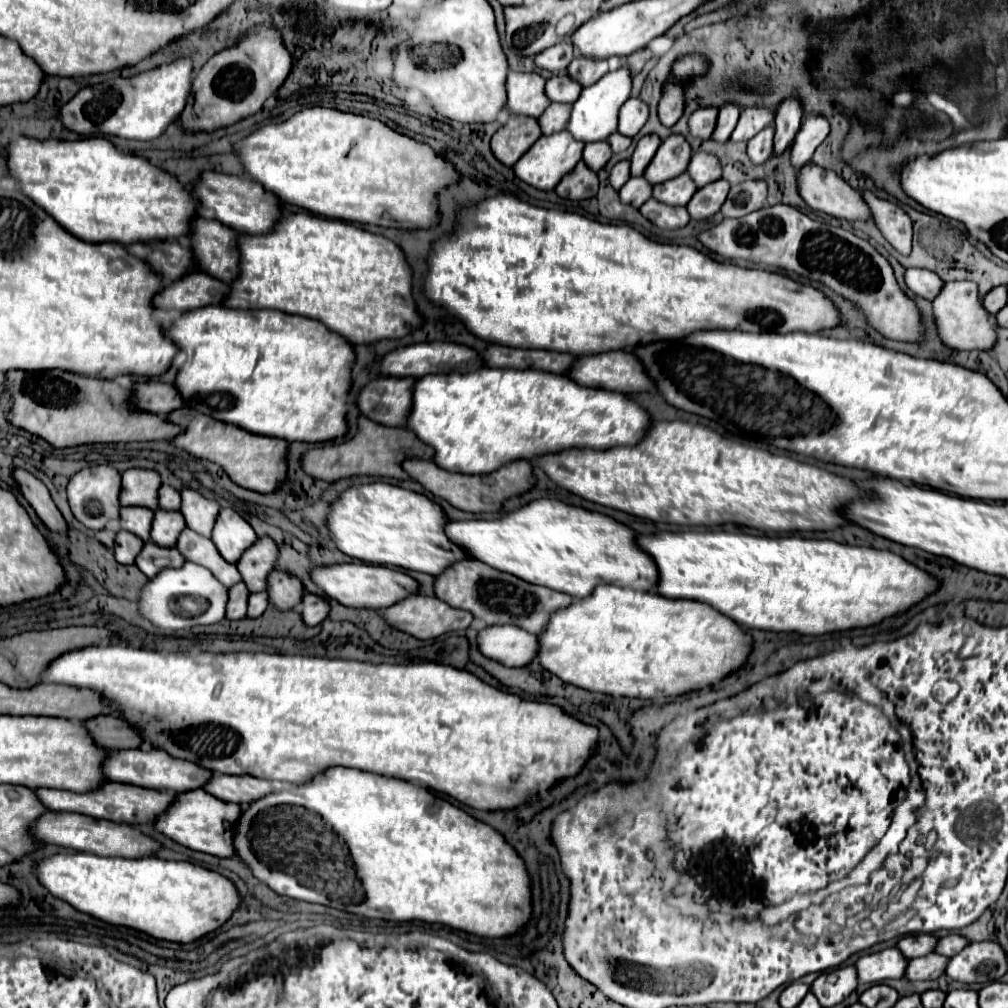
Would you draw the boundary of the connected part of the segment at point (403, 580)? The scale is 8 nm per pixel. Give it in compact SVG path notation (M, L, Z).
M340 563L340 565L314 565L310 569L312 581L330 597L346 607L368 607L382 609L394 605L402 597L416 593L416 581L402 571L394 571L382 565L364 563Z

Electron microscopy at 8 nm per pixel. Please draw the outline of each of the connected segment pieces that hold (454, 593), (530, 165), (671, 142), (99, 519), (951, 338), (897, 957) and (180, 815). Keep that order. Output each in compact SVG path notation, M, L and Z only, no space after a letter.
M464 559L446 567L440 575L434 575L434 593L450 607L470 611L476 619L482 619L486 625L518 625L530 633L538 633L546 625L552 611L570 605L572 597L566 593L552 591L548 587L526 583L510 573L496 571L480 561Z
M568 131L540 137L536 145L530 147L522 159L518 159L514 173L528 185L550 191L570 169L574 169L578 159L582 159L582 149L584 145L574 141Z
M670 135L668 139L662 141L658 153L646 167L644 177L652 185L674 179L686 171L690 157L692 157L692 151L686 139L682 135Z
M96 465L96 467L86 467L82 471L78 471L74 477L70 477L68 487L68 503L70 509L74 513L74 517L84 523L88 529L104 529L104 525L110 519L118 519L118 493L120 493L120 473L110 467L110 465Z
M972 281L944 283L938 297L932 299L932 313L934 313L938 337L950 349L958 349L958 351L982 349L984 351L984 349L990 349L990 345L994 345L996 341L996 335L994 335L996 323L990 319L988 311L978 301L978 289L976 289L976 283Z
M884 949L864 955L856 961L858 983L876 983L884 979L900 979L904 975L908 959L898 949Z
M194 789L194 791L178 793L174 797L174 801L170 803L170 807L154 819L154 827L168 839L172 839L188 849L202 851L202 853L216 855L216 857L230 857L234 853L234 849L232 849L234 831L228 825L234 823L238 819L238 815L240 815L240 805L220 801L214 795L204 793L202 789Z

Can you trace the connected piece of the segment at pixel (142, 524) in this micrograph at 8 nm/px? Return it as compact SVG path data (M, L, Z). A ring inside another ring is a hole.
M122 507L120 509L120 529L134 533L144 543L150 539L150 525L152 525L154 511L146 507Z

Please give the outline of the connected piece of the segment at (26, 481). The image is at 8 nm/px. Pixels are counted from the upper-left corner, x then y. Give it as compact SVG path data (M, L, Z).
M16 469L14 471L14 479L20 485L26 501L34 507L36 515L42 519L42 523L50 531L54 531L58 535L68 535L68 523L64 521L62 513L54 505L50 493L46 489L46 485L40 479L36 479L32 473L24 471L24 469Z

